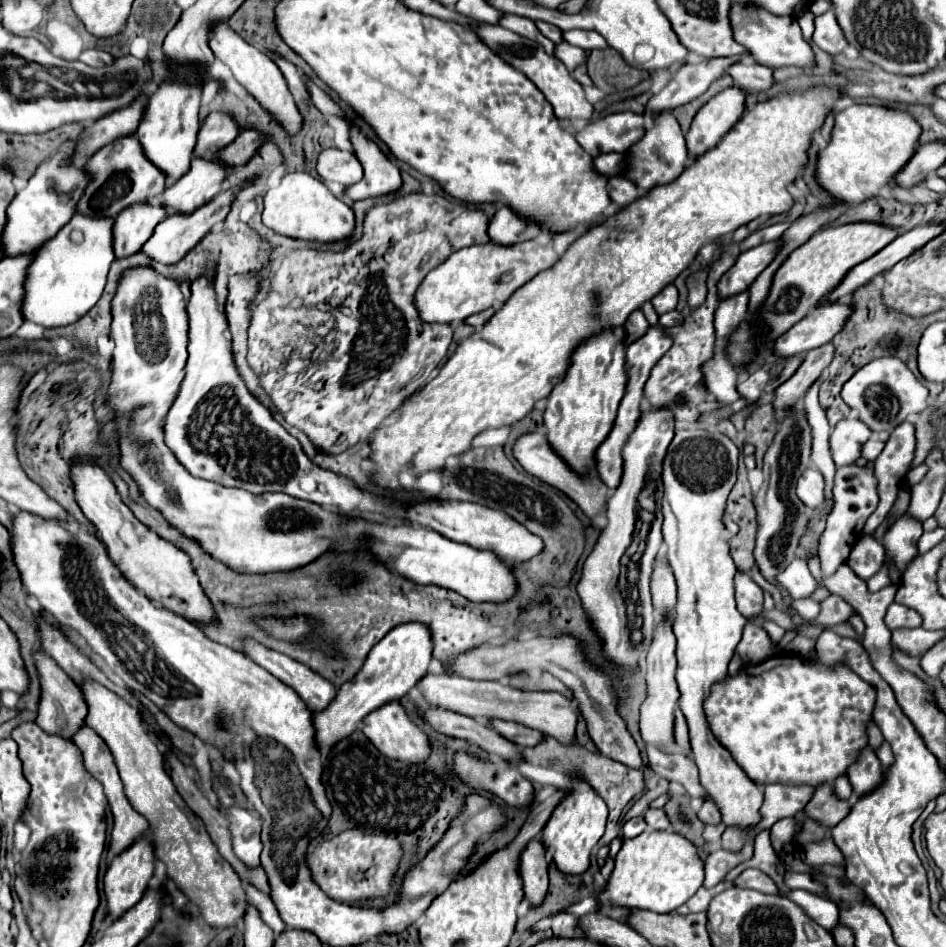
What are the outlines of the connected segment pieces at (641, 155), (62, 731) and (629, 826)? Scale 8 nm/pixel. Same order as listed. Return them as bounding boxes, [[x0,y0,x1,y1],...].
[[620,112,688,194],[34,652,88,740],[622,816,648,838]]

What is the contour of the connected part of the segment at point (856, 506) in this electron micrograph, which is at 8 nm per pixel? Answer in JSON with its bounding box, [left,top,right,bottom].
[818,466,878,576]

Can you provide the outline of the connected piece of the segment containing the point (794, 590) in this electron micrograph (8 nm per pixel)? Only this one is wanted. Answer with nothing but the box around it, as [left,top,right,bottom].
[778,558,816,598]

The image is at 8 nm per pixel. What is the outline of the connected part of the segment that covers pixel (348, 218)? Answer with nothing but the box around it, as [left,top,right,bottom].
[262,172,356,244]

